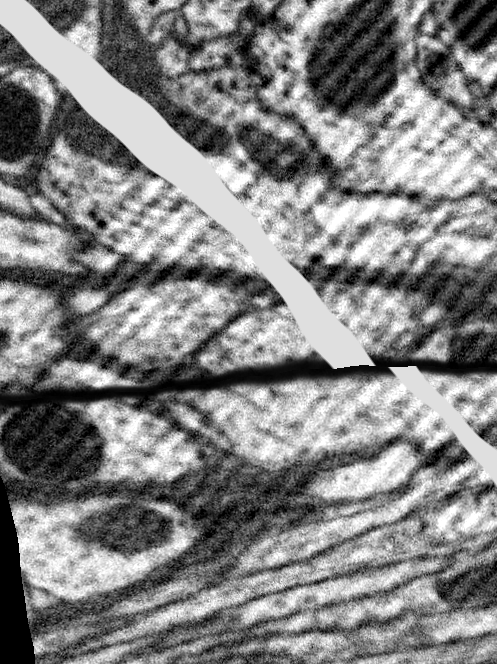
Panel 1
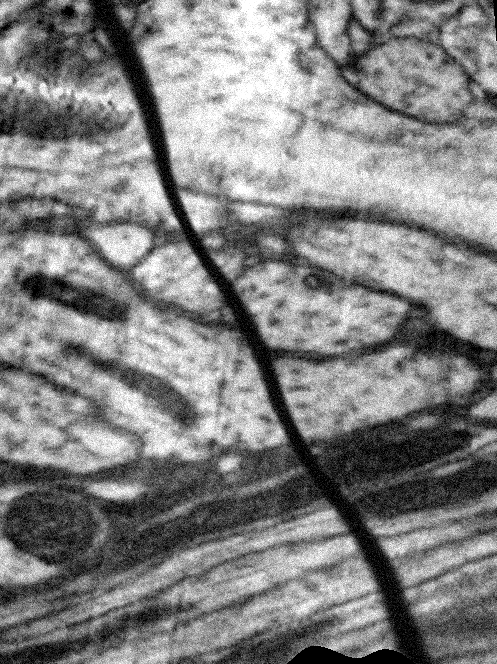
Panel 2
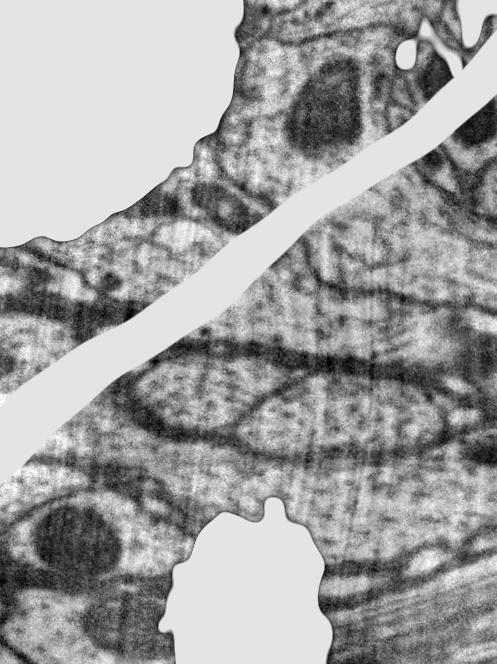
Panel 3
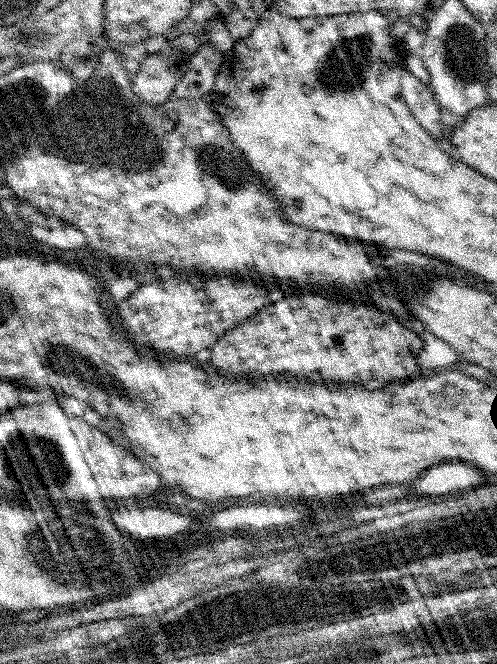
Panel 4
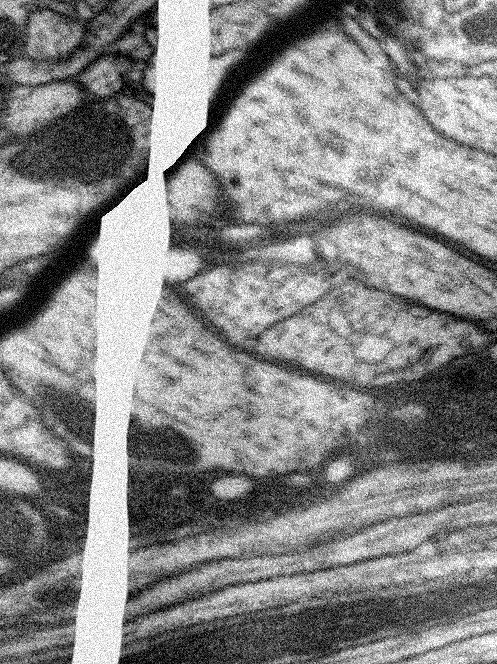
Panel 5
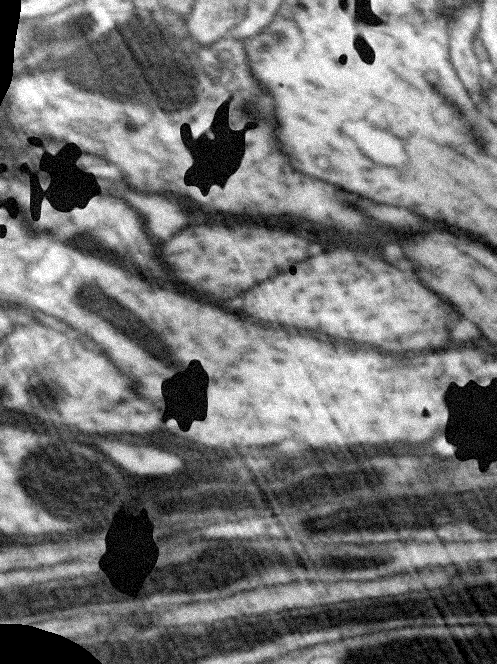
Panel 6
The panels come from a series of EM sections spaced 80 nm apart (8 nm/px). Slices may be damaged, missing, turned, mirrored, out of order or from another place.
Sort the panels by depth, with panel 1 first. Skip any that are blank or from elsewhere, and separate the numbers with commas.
1, 3, 4, 6, 2, 5

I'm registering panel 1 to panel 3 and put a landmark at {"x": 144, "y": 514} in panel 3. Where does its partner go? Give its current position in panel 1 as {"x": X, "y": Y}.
{"x": 119, "y": 412}

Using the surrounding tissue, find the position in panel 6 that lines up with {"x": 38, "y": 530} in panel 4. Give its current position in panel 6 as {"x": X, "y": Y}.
{"x": 45, "y": 459}

